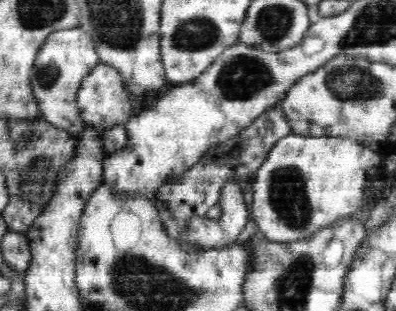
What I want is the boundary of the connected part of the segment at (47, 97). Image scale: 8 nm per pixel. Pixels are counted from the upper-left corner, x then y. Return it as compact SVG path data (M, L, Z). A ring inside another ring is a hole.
M82 27L52 32L40 46L34 68L30 72L32 92L38 103L39 114L50 124L78 137L85 130L86 124L80 117L76 94L83 78L100 63L94 41Z

